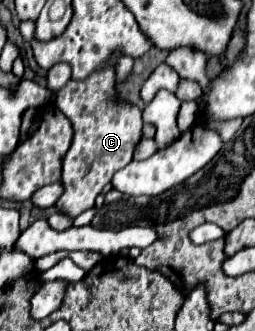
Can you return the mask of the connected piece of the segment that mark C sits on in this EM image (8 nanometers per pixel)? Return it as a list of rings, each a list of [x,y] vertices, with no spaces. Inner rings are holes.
[[[118,54],[108,58],[108,66],[92,73],[84,80],[70,80],[56,92],[52,102],[72,122],[74,140],[64,156],[62,184],[64,194],[56,202],[62,214],[76,218],[80,212],[94,206],[96,196],[112,180],[112,176],[130,164],[136,144],[142,138],[142,112],[132,104],[114,102],[114,64]]]

